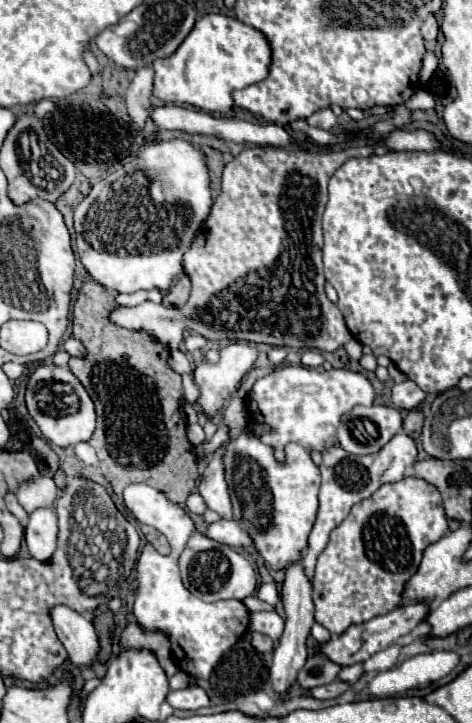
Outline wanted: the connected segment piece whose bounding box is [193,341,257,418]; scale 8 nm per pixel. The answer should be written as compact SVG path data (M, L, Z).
M233 341L228 346L220 351L220 361L217 364L209 364L209 362L199 362L199 366L195 368L193 372L193 378L195 378L195 384L201 392L199 396L199 406L203 406L205 414L209 418L217 418L217 414L221 412L225 400L231 398L231 394L237 392L239 384L241 384L241 378L253 368L253 362L257 360L257 350L249 344L243 344L243 342Z

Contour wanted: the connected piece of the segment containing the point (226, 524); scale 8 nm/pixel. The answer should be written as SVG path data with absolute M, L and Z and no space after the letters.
M219 520L207 526L203 532L207 538L213 538L215 542L221 542L231 548L247 548L251 546L251 538L241 530L239 520Z

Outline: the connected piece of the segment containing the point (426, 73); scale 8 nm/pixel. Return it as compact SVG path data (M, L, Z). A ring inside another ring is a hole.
M427 52L425 54L425 58L423 58L423 66L421 66L421 82L425 84L429 78L431 78L431 74L435 72L435 68L437 68L437 56L435 56L435 52Z

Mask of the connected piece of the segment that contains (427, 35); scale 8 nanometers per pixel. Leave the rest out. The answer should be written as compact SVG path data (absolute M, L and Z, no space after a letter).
M429 14L429 16L425 18L425 22L423 22L421 34L423 34L425 40L435 40L435 38L437 38L437 32L439 32L439 28L437 28L437 20L435 20L433 14Z

